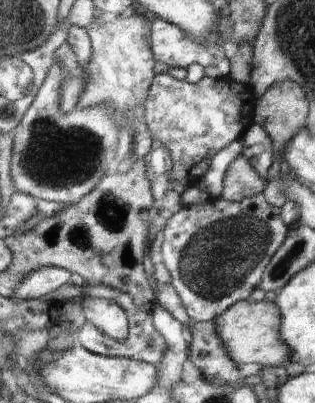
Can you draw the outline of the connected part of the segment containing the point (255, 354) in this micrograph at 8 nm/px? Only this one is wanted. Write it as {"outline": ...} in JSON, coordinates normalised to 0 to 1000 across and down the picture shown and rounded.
{"outline":[[[778,742],[778,749],[749,749],[708,782],[679,789],[679,801],[708,859],[746,903],[813,898],[838,911],[898,903],[924,888],[917,861],[886,834],[886,794],[889,769],[873,749],[794,749]]]}

